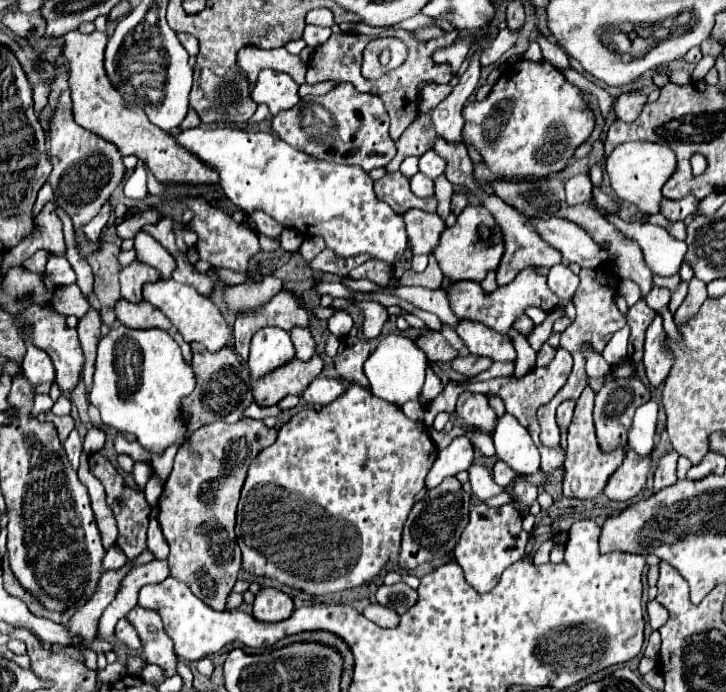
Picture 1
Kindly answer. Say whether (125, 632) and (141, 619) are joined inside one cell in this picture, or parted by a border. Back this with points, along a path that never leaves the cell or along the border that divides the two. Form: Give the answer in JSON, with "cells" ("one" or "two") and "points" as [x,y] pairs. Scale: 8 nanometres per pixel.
{"cells":"two","points":[[125,618],[128,619],[128,621],[130,621],[130,623],[136,628],[136,631],[138,632],[141,641],[140,650]]}

